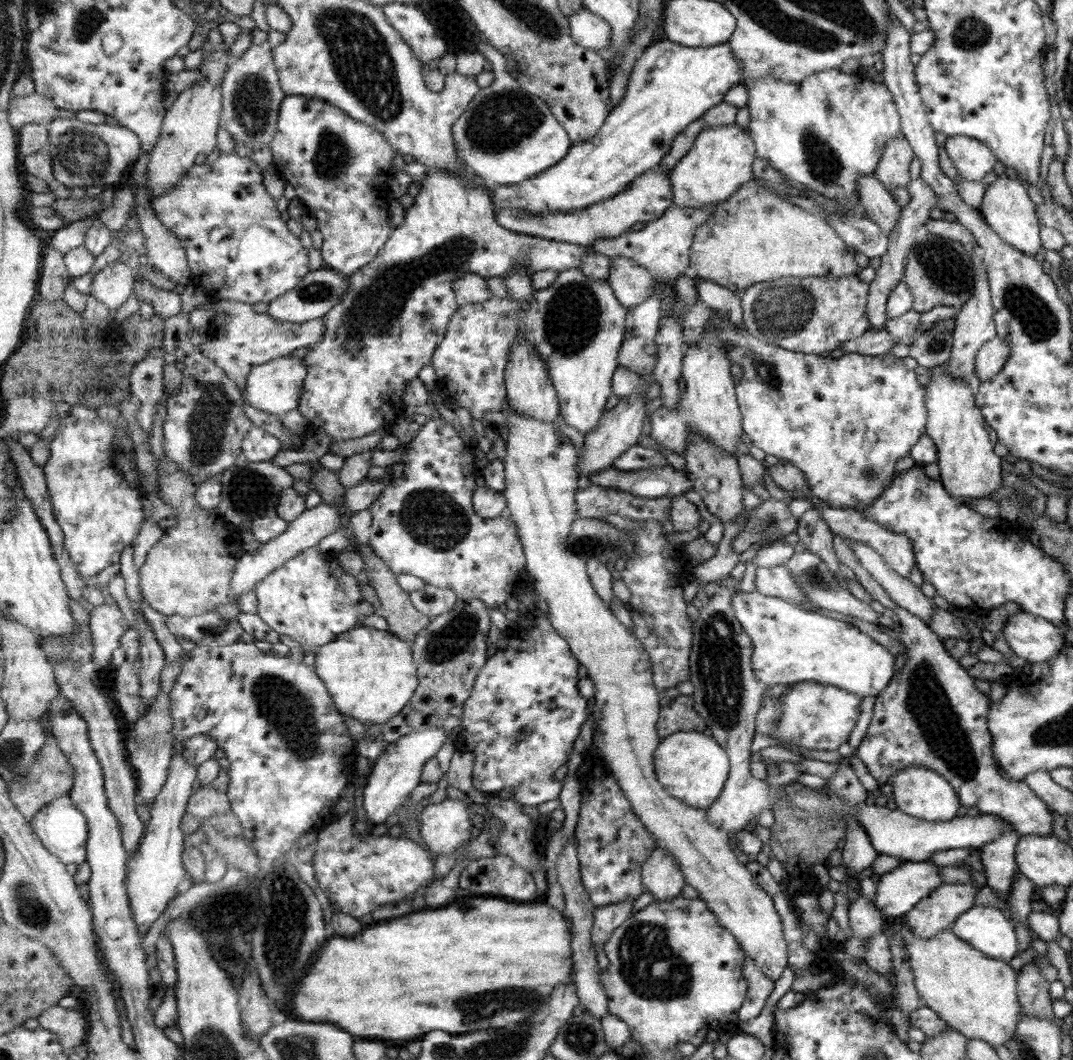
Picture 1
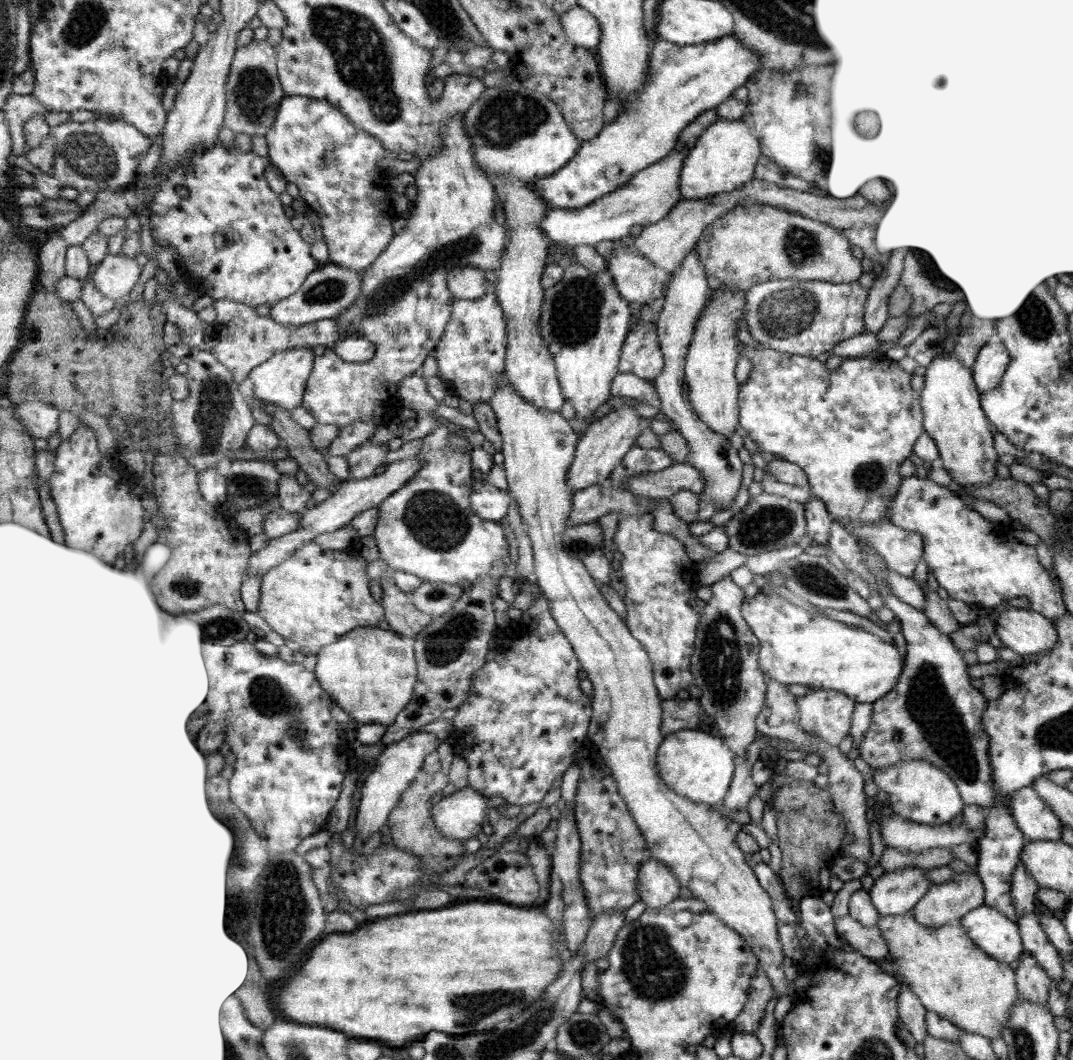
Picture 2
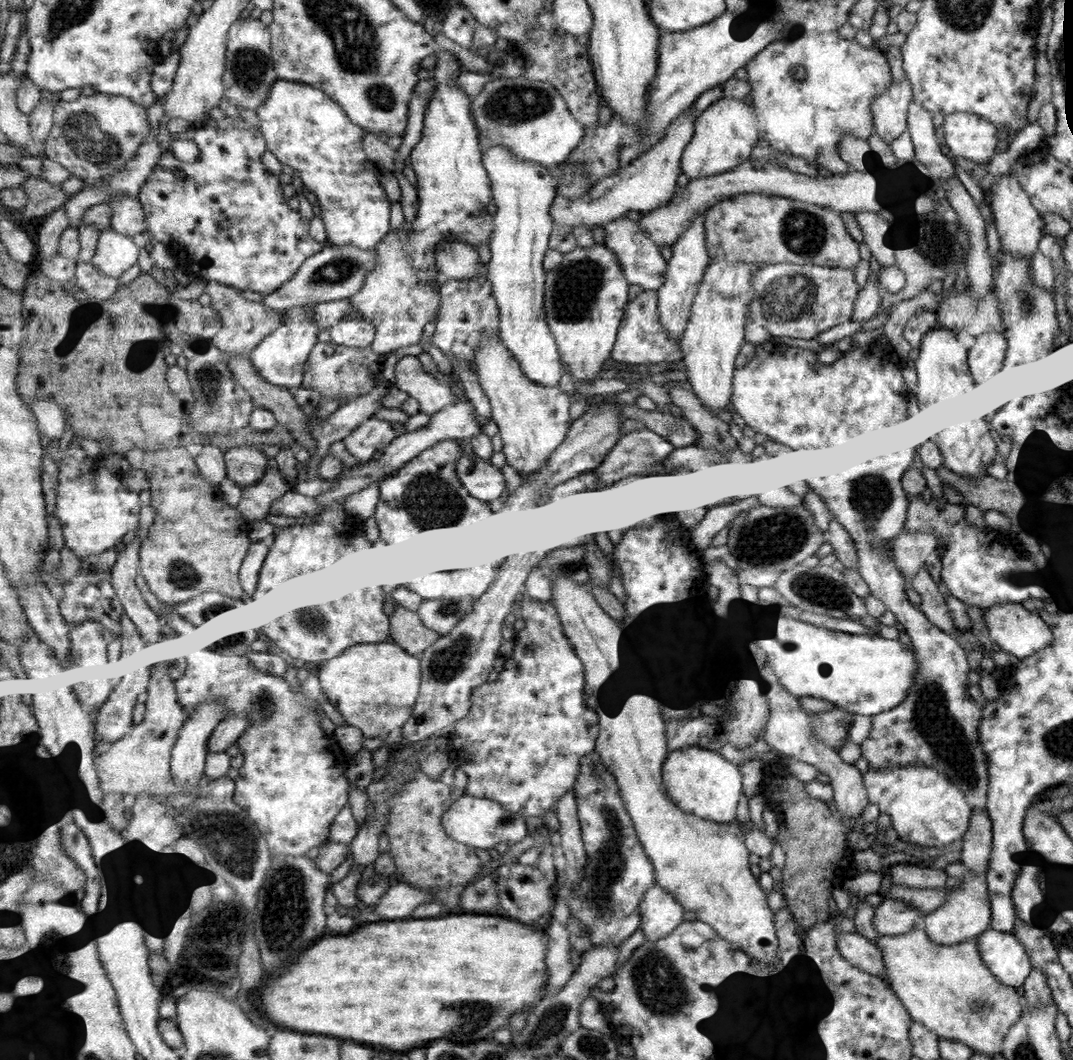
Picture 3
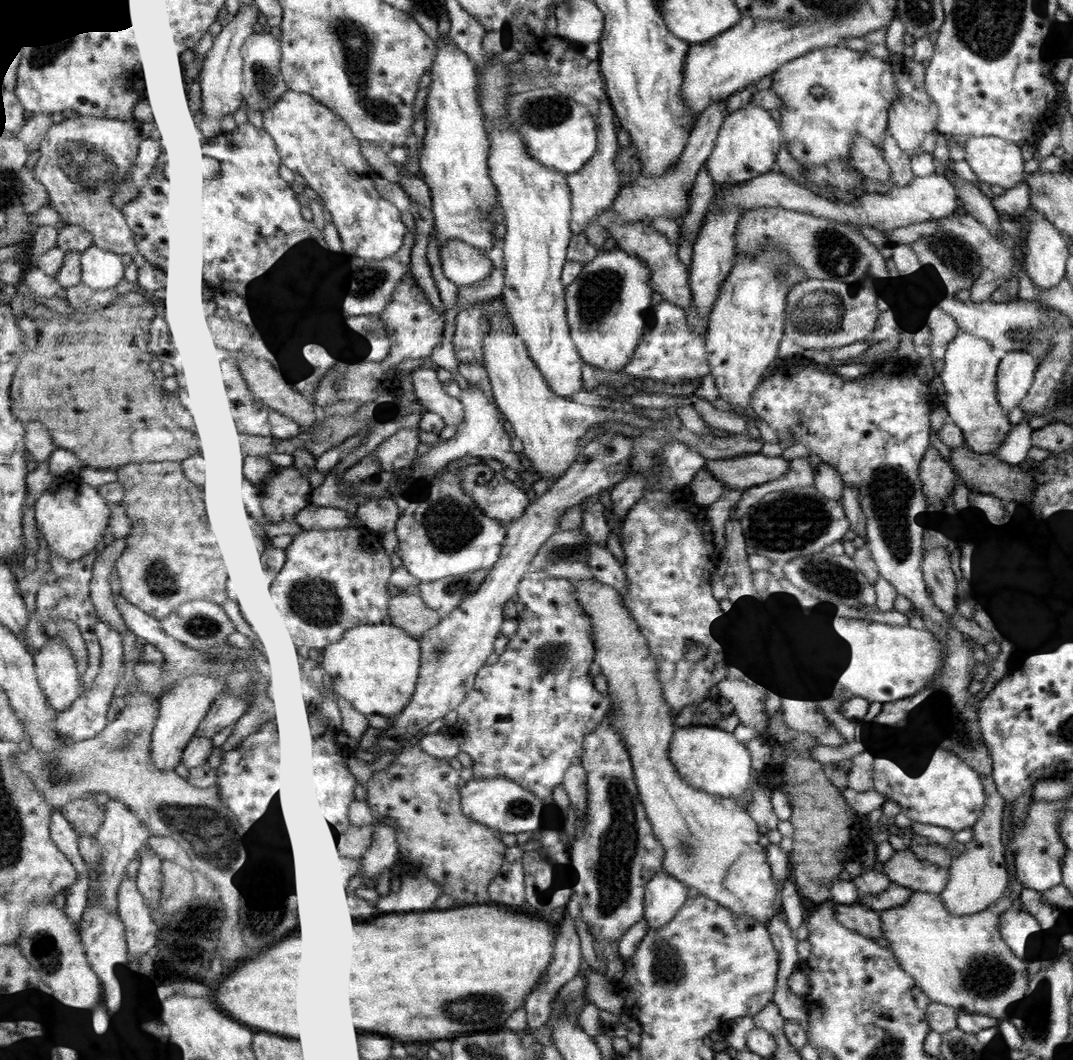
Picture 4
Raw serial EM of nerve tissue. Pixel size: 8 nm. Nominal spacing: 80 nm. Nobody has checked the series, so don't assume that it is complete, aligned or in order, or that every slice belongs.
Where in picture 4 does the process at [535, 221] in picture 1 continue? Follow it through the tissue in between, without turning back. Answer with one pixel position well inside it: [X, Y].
[667, 197]

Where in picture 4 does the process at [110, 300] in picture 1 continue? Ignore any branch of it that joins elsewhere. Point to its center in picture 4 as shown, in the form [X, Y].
[102, 270]

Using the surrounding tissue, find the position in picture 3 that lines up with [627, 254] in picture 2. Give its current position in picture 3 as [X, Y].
[623, 240]

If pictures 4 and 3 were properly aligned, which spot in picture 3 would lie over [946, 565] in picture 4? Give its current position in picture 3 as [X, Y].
[932, 574]

